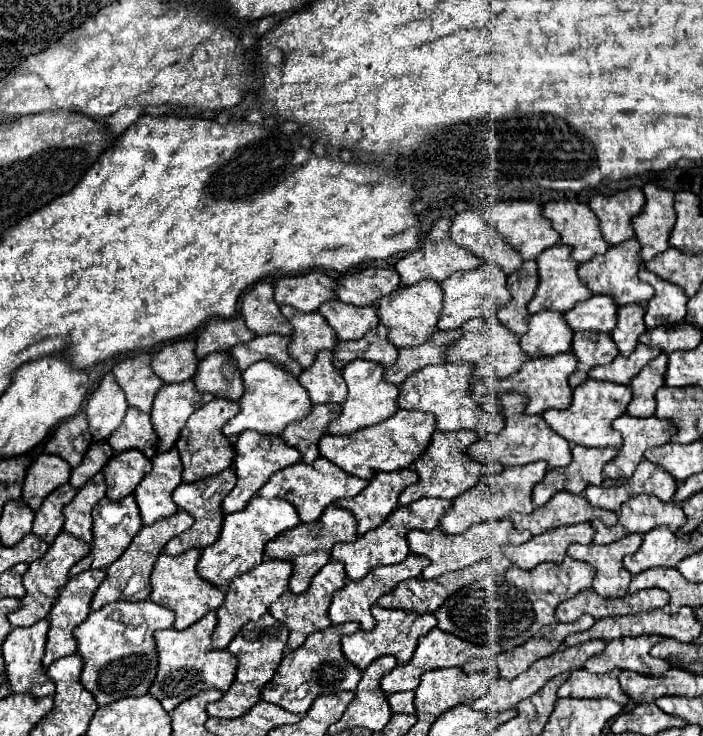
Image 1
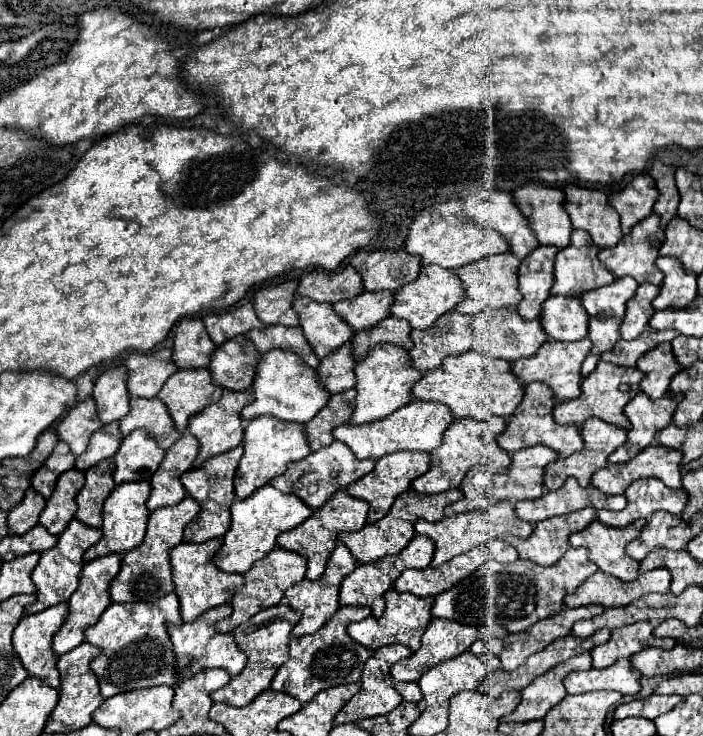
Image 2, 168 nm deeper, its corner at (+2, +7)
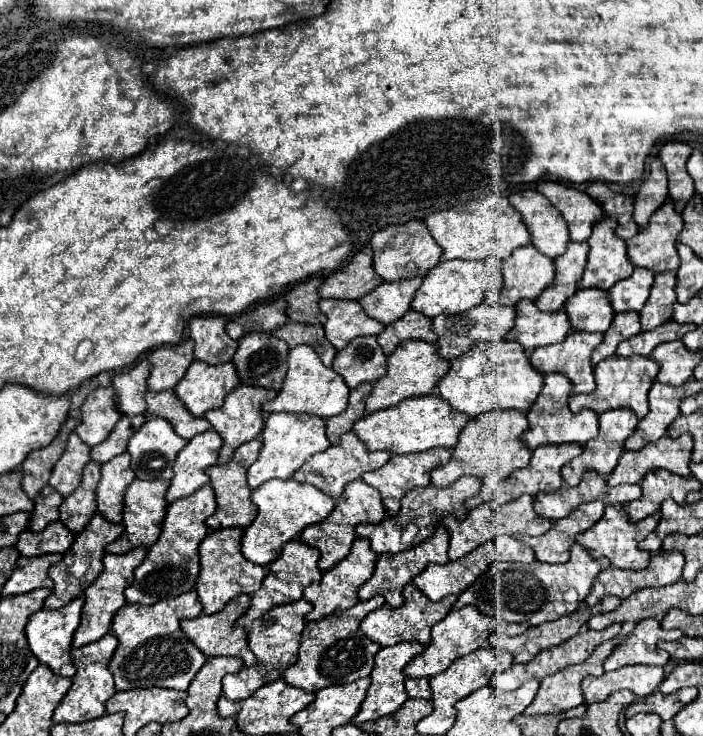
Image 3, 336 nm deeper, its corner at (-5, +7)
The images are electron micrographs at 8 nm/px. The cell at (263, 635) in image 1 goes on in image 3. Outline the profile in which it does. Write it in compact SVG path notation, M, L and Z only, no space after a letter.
M299 599L295 603L275 607L269 613L265 613L263 617L259 617L257 621L253 621L253 625L249 629L249 649L255 653L257 663L241 669L235 675L227 675L223 679L223 695L227 699L241 701L241 699L251 697L259 687L279 679L283 675L283 671L297 661L297 651L301 645L301 631L305 627L305 613L309 613L309 611L311 611L309 601Z

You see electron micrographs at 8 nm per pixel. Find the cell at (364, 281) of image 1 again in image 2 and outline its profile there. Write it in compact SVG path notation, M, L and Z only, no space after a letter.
M358 251L350 265L362 277L364 291L398 289L420 273L420 257L406 251Z

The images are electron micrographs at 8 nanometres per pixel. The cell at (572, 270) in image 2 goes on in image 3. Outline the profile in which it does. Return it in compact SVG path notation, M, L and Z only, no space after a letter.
M603 219L593 227L593 235L589 237L589 257L583 279L579 287L599 287L609 289L613 283L629 277L635 265L629 261L625 241L615 235L617 223L613 219Z

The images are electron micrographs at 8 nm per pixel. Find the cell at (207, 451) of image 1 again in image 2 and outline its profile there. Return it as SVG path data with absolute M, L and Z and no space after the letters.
M224 389L220 401L208 405L206 409L202 409L200 413L196 413L194 417L190 417L188 421L188 433L192 437L198 439L198 445L200 445L200 451L198 451L198 457L194 461L194 467L198 469L204 461L208 461L210 457L216 457L220 453L226 453L234 447L238 447L242 443L242 431L244 431L244 425L242 425L242 419L240 419L240 411L246 403L254 401L254 395L252 391L242 391L242 393L236 393L236 391L230 391L230 389Z

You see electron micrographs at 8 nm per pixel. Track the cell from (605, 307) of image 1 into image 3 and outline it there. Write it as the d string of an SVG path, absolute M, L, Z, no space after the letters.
M635 269L635 273L619 283L615 283L611 291L611 305L617 313L621 311L641 311L649 291L653 285L651 269Z

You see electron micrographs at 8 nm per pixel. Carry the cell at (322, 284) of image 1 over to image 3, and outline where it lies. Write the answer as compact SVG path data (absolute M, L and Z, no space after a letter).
M367 243L357 251L347 265L329 275L321 285L323 299L361 299L381 283L381 277L373 269L373 251Z

